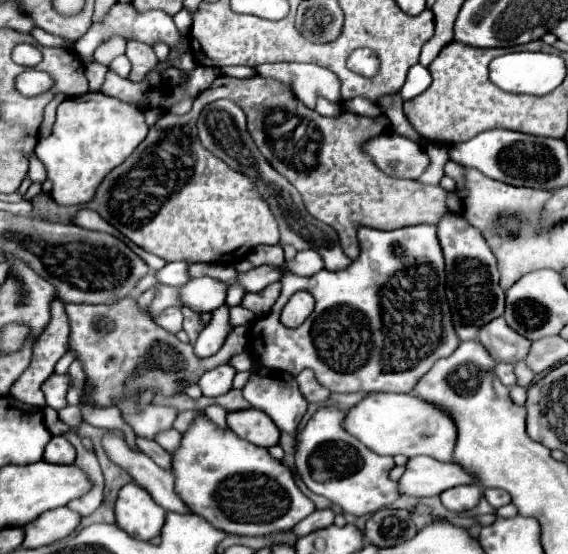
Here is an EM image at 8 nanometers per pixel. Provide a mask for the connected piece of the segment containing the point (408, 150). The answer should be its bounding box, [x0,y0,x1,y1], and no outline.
[365,134,431,178]

